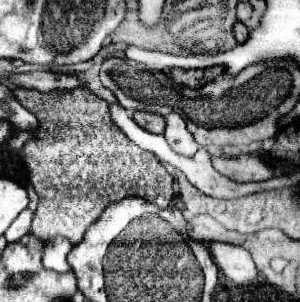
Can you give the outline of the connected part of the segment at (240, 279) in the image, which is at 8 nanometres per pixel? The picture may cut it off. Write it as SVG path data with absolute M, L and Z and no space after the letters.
M209 242L209 252L217 264L217 268L235 284L253 284L257 280L257 268L253 264L251 254L243 246Z

